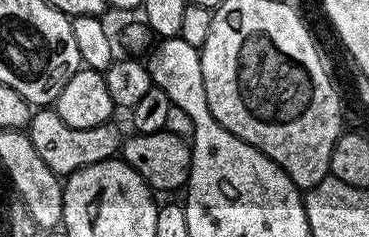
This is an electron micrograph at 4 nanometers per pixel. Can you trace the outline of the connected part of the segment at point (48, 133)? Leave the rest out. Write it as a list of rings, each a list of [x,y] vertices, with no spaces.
[[[38,109],[30,116],[28,134],[36,153],[40,153],[40,161],[44,161],[44,165],[48,165],[48,169],[52,169],[60,177],[65,177],[88,165],[113,159],[119,154],[124,135],[114,126],[113,122],[109,122],[96,125],[92,129],[72,129],[72,125],[68,125],[58,116],[57,110]]]

